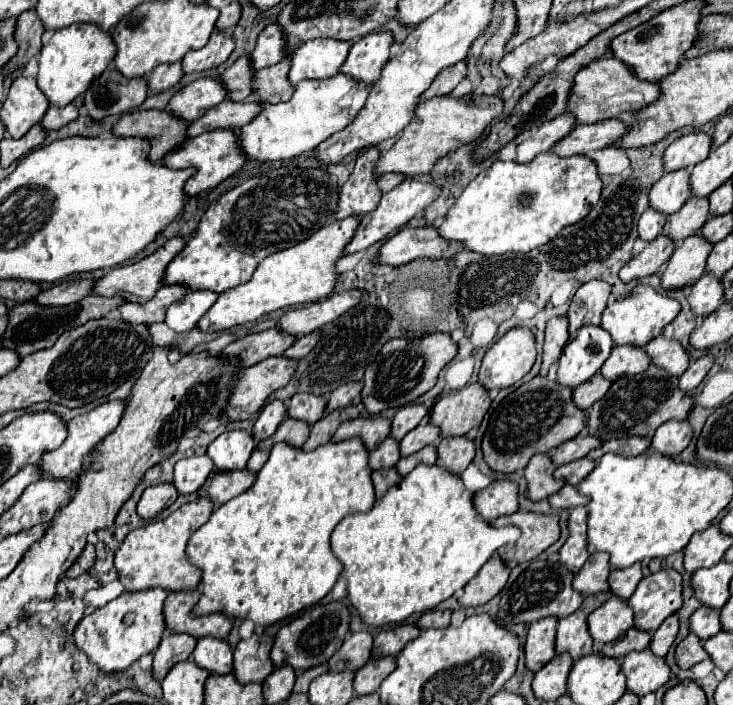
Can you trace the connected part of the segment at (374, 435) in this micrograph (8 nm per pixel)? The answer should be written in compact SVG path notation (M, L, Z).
M380 415L342 421L338 431L334 433L332 441L344 441L344 439L352 439L356 435L360 435L364 439L368 451L374 451L390 435L390 421Z

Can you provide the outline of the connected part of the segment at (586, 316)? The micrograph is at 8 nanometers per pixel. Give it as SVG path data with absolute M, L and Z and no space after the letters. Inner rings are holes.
M588 281L574 293L566 313L570 321L570 333L578 331L582 325L600 325L610 289L612 287L606 281Z

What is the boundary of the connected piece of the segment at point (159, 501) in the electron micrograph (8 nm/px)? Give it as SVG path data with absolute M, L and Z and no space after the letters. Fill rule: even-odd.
M172 483L152 485L142 493L142 499L138 503L138 513L142 519L152 519L162 509L170 507L176 501L176 497L178 497L178 491Z

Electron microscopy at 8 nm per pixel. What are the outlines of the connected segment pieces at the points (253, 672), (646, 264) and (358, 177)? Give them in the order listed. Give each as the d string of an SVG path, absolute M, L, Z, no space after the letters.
M254 633L250 639L242 639L234 649L234 675L240 683L262 683L274 669L270 659L258 657L260 637Z
M658 235L652 243L648 243L644 247L642 253L632 257L630 263L624 269L620 269L620 279L624 283L628 283L632 279L640 279L640 277L658 273L662 269L662 265L670 259L674 249L676 249L676 245L672 245L668 235Z
M372 147L358 157L350 173L350 179L340 189L338 207L334 213L336 219L346 219L350 215L362 217L376 209L382 197L378 189L378 179L374 177L374 163L378 155L380 155L378 147Z

